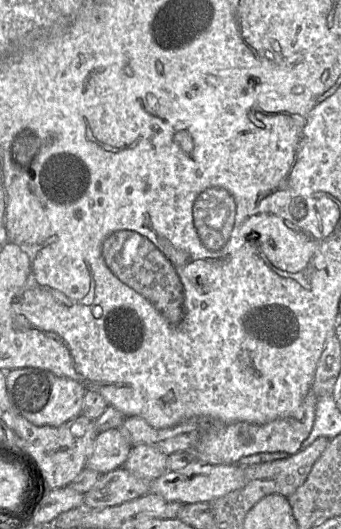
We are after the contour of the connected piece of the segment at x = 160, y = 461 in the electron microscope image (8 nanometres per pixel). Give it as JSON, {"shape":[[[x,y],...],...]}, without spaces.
{"shape":[[[140,444],[133,446],[123,467],[137,477],[153,481],[168,471],[167,458],[156,447]]]}

